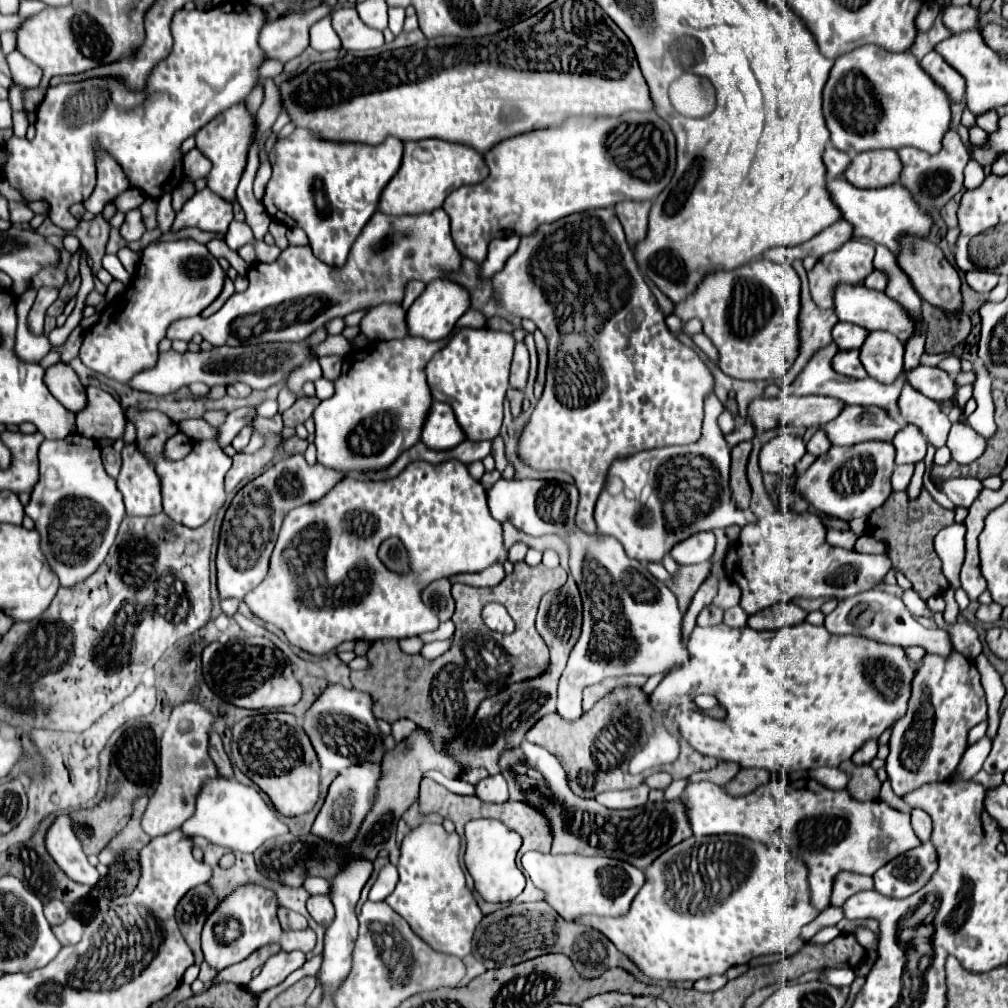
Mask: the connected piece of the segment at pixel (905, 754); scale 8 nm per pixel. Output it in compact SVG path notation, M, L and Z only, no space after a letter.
M952 652L948 660L926 654L916 670L916 680L912 682L908 712L894 724L888 744L890 754L886 758L886 772L896 796L904 798L924 784L950 780L968 750L968 732L972 730L970 744L978 742L986 734L986 710L988 704L980 684L980 672L968 658L960 652Z

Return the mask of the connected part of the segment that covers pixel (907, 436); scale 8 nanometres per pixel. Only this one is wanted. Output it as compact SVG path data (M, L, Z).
M906 424L892 440L896 448L896 464L918 464L926 456L926 440L918 428Z

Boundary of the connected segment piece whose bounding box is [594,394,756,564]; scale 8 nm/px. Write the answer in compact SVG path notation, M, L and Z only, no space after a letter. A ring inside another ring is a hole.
M712 394L706 400L704 432L698 442L646 450L616 460L608 472L608 484L596 502L596 534L614 536L628 556L650 564L662 562L676 544L698 532L754 522L756 516L750 510L740 510L732 500L730 446L718 426L722 412L722 402ZM644 510L648 516L646 524L642 524Z

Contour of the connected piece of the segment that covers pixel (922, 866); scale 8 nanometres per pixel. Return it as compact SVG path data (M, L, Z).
M920 844L920 848L890 860L874 874L876 890L890 898L906 898L928 884L938 870L938 854L934 846Z

